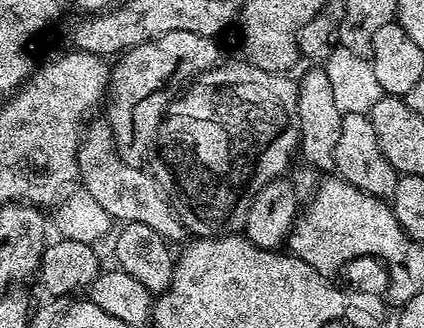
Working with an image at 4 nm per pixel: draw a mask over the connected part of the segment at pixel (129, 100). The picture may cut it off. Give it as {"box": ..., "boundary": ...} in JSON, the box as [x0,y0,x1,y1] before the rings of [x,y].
{"box":[105,30,221,140],"boundary":[[[173,30],[166,32],[163,36],[150,39],[144,44],[137,45],[136,48],[129,49],[111,68],[109,99],[105,104],[106,108],[109,108],[107,120],[113,135],[120,135],[126,140],[132,131],[133,110],[136,109],[137,104],[148,98],[149,94],[166,86],[167,80],[184,56],[189,56],[192,67],[196,67],[199,73],[207,72],[210,68],[217,68],[221,63],[219,48],[215,45],[216,41],[211,38],[192,39],[189,30]]]}

